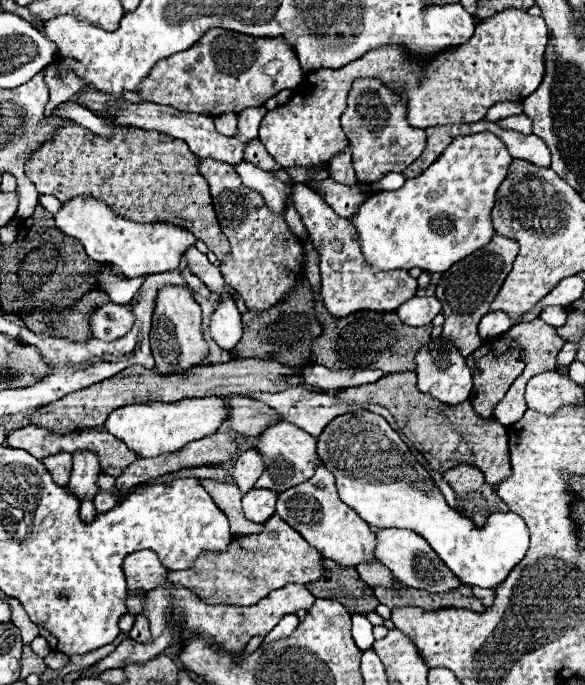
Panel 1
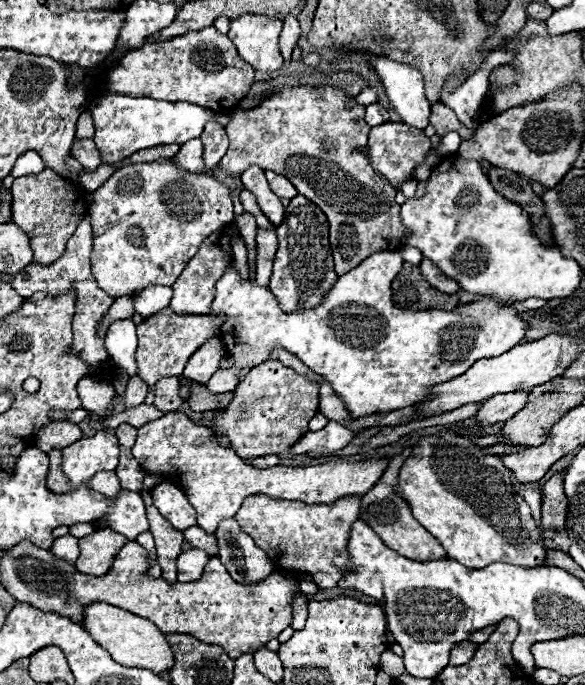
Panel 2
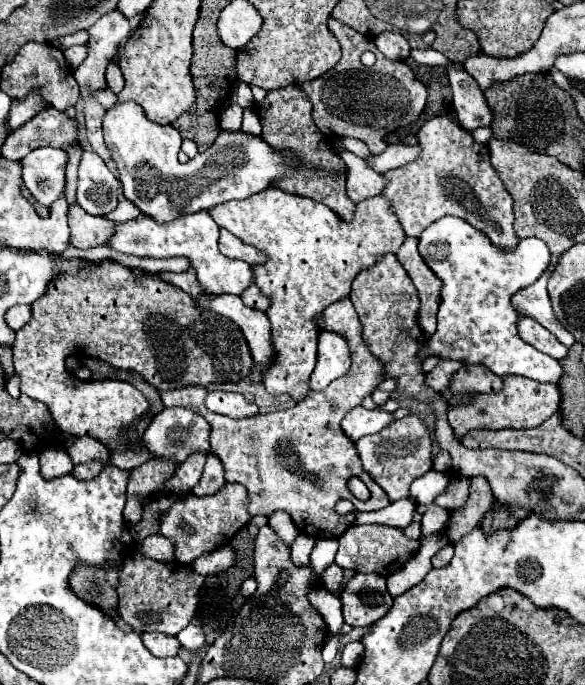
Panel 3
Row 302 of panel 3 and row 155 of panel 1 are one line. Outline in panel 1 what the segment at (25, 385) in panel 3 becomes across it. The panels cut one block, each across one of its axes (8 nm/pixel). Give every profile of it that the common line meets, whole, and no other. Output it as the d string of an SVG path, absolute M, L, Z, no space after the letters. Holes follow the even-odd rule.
M70 120L65 126L60 126L54 138L48 140L44 148L40 148L32 156L26 168L26 176L36 184L38 194L52 194L60 202L70 200L72 196L78 196L78 194L86 194L86 196L96 196L98 200L104 200L114 212L120 212L120 216L128 220L170 222L176 226L184 226L190 232L194 232L194 236L202 240L210 248L210 252L222 258L228 252L228 240L222 236L222 230L214 216L210 186L206 178L200 174L198 164L200 164L200 158L196 158L190 152L188 144L168 134L162 134L156 130L142 130L134 126L122 126L114 130L112 138L102 138L76 124L74 120Z

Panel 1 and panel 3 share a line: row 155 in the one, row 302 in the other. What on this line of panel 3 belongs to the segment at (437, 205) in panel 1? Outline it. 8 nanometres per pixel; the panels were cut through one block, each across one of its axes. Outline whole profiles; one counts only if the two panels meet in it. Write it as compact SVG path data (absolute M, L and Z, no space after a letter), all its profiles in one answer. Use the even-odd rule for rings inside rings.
M444 216L436 220L432 226L428 226L420 234L420 254L424 262L432 268L434 274L438 274L444 282L442 286L442 302L438 310L438 330L434 336L430 336L430 342L424 352L420 352L420 358L426 358L430 354L438 354L440 358L454 358L464 360L466 364L484 364L494 374L520 375L540 382L558 382L562 376L562 367L558 360L538 352L534 346L526 344L516 330L518 314L510 304L510 296L526 288L528 284L536 282L548 268L548 246L538 238L524 238L518 242L512 250L502 250L500 246L492 244L484 232L470 226L466 220L456 216Z

